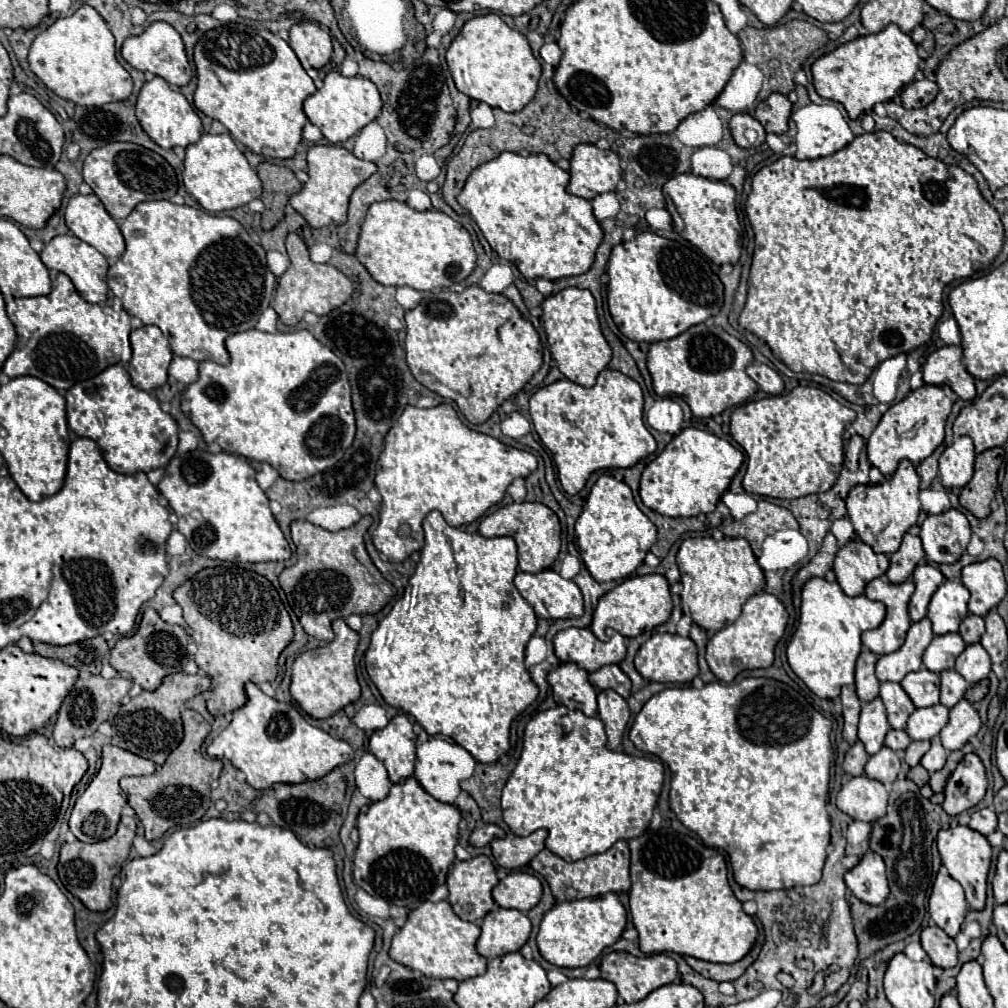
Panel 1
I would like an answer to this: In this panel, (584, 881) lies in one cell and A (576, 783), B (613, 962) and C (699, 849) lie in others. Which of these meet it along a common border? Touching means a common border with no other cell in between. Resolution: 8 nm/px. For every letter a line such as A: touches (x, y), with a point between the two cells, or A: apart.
A: touches (585, 856)
B: apart
C: touches (629, 866)

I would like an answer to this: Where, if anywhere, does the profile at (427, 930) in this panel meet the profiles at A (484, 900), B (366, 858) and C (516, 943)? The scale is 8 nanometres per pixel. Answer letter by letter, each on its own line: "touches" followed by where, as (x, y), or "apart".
A: touches (458, 915)
B: touches (418, 905)
C: touches (476, 941)

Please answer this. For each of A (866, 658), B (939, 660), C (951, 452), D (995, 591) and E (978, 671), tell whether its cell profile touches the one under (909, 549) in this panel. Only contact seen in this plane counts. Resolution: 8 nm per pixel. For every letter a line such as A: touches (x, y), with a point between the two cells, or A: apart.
A: apart
B: apart
C: apart
D: apart
E: apart

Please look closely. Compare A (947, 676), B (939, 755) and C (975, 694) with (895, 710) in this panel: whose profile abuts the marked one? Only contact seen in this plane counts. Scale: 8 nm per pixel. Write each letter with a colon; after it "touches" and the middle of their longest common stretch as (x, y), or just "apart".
A: apart
B: apart
C: apart

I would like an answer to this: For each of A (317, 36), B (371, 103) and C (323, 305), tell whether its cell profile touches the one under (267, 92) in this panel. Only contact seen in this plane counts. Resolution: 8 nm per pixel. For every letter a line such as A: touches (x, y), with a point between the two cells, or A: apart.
A: touches (295, 54)
B: touches (303, 102)
C: apart

